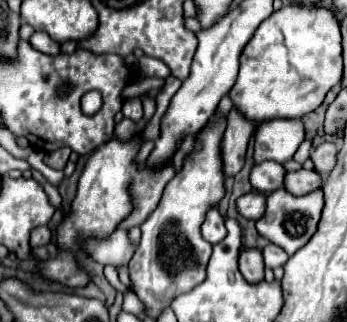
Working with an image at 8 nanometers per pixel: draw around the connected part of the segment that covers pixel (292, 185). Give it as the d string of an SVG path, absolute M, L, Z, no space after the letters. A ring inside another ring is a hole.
M298 169L298 171L288 171L284 177L284 189L292 195L306 195L316 187L322 187L322 177L316 171Z

